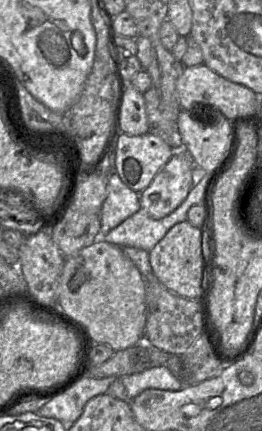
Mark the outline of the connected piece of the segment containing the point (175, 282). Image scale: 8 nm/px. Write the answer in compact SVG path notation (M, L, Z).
M187 220L175 224L166 235L149 251L153 274L167 289L187 299L201 301L204 257L202 254L202 228L194 227Z

